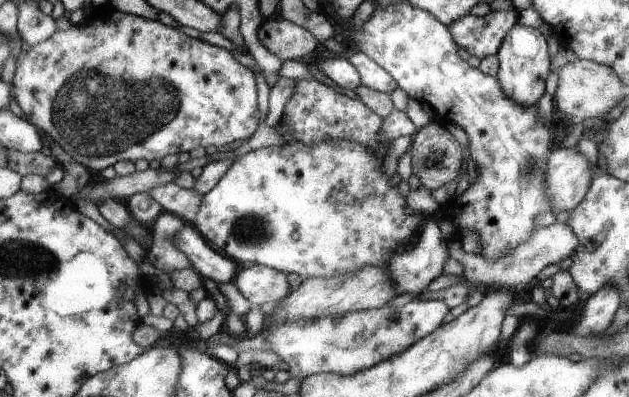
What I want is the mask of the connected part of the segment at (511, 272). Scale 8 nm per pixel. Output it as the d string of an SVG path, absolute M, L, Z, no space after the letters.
M554 222L552 225L537 228L528 241L516 246L507 256L499 260L485 260L478 254L467 254L462 250L461 239L449 241L449 257L459 261L464 271L461 277L468 285L487 290L498 285L506 288L514 288L516 285L528 285L532 279L536 279L538 273L548 265L560 263L562 259L571 257L578 245L578 237L575 231L566 223Z

